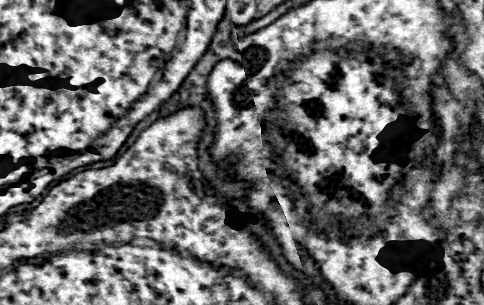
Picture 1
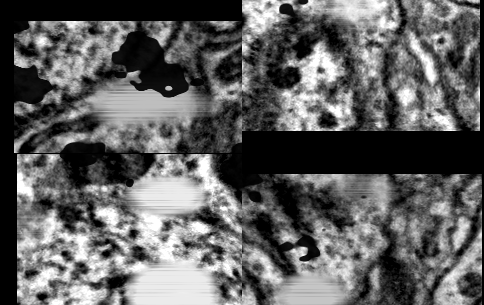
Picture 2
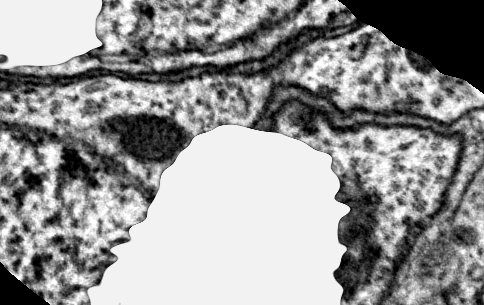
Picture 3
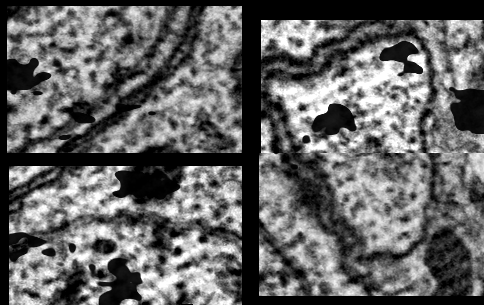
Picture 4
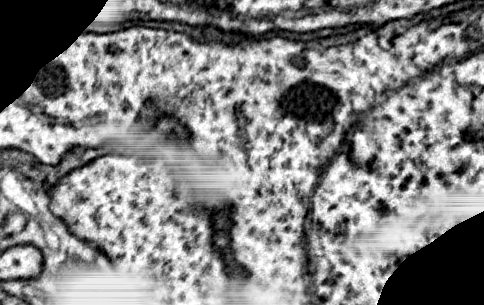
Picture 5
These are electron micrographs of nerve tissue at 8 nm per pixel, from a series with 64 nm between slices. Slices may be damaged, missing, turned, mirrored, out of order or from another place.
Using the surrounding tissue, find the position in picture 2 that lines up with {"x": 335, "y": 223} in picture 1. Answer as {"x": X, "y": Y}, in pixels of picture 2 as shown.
{"x": 299, "y": 231}

